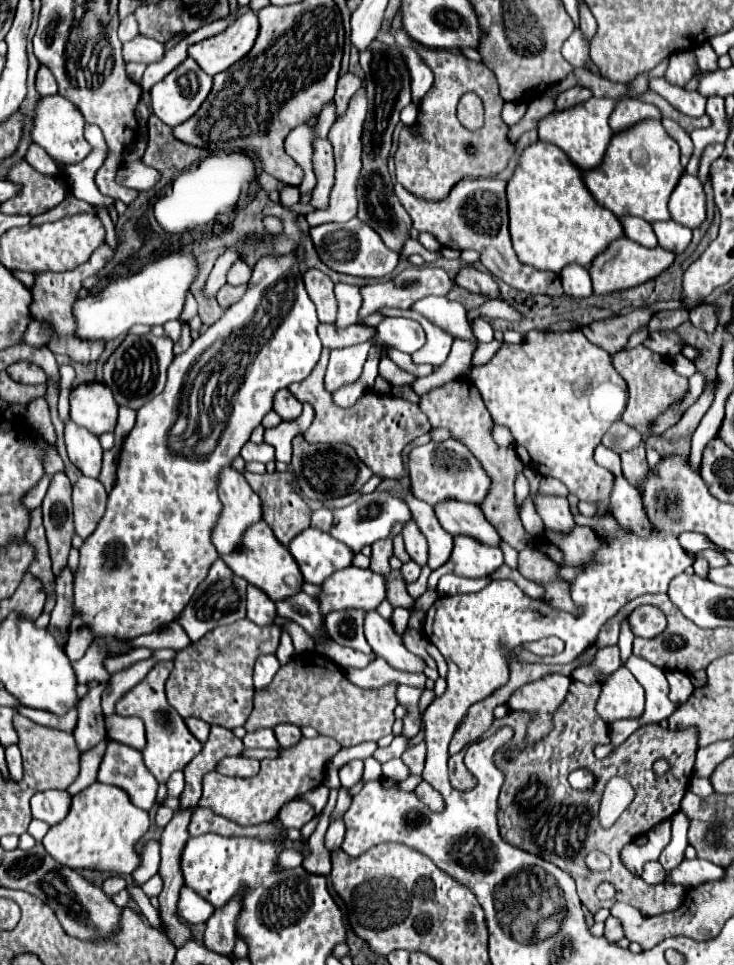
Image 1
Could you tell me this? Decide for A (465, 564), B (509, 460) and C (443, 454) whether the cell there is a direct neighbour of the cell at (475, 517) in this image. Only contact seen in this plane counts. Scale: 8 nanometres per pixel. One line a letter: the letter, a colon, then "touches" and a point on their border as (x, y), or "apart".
A: touches (476, 539)
B: touches (491, 523)
C: touches (459, 501)

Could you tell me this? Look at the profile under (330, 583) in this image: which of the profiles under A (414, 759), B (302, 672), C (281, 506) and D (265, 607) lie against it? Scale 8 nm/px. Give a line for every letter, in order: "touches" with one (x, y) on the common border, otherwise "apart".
A: apart
B: apart
C: apart
D: apart

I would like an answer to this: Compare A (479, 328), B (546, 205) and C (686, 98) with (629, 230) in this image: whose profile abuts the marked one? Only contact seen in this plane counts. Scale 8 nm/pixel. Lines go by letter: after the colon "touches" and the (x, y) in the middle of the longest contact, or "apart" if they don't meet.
A: apart
B: touches (621, 226)
C: apart

